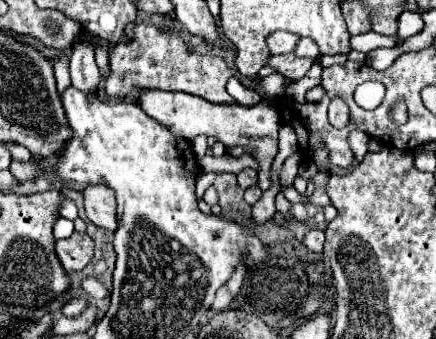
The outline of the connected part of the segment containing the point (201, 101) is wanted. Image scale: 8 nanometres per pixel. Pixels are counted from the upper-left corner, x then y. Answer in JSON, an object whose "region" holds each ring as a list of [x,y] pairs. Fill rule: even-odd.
{"region":[[[141,90],[137,98],[139,106],[163,126],[167,126],[175,136],[193,140],[199,134],[215,136],[225,146],[247,146],[255,154],[253,158],[261,164],[257,185],[262,191],[271,186],[271,162],[277,154],[277,132],[279,132],[279,112],[269,102],[261,102],[253,108],[241,104],[213,104],[205,98],[185,94],[185,92],[163,92],[163,90]]]}

